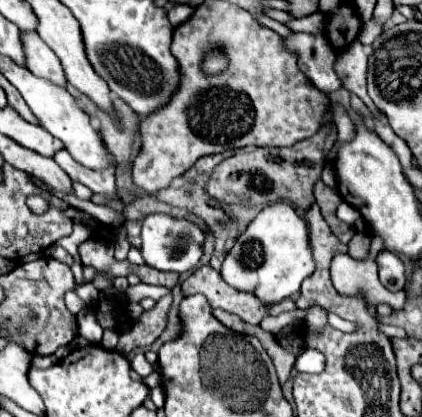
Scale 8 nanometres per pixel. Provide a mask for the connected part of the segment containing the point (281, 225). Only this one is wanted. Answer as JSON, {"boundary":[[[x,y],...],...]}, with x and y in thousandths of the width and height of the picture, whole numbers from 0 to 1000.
{"boundary":[[[642,489],[585,542],[528,624],[524,667],[566,700],[600,705],[628,739],[690,715],[742,652],[727,537],[685,489]]]}

